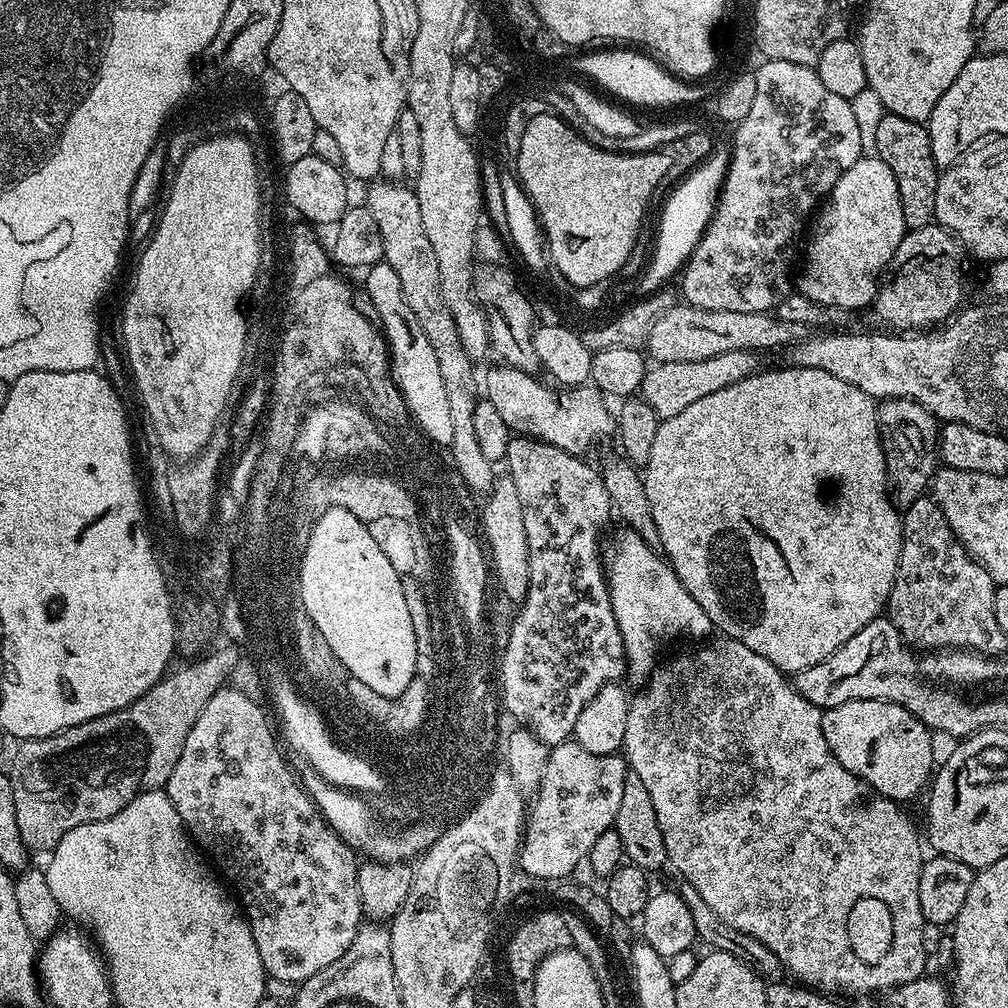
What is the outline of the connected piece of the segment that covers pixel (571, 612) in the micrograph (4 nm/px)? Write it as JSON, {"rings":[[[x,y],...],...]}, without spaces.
{"rings":[[[516,434],[509,439],[508,449],[504,455],[504,460],[508,468],[506,468],[506,475],[508,475],[514,482],[514,487],[518,490],[518,502],[522,502],[522,522],[526,525],[526,546],[528,547],[528,558],[530,560],[530,576],[528,578],[528,589],[524,595],[524,599],[519,601],[518,607],[520,608],[516,612],[516,617],[512,620],[512,629],[508,632],[508,641],[504,644],[504,653],[502,651],[498,656],[498,699],[499,703],[502,705],[503,711],[509,712],[514,719],[517,720],[517,725],[523,726],[527,731],[531,732],[536,739],[541,740],[546,746],[555,746],[557,744],[564,743],[565,740],[572,736],[572,731],[574,730],[574,722],[578,722],[578,714],[582,714],[582,710],[586,710],[586,706],[590,702],[590,698],[594,698],[594,694],[598,694],[598,690],[602,690],[602,686],[607,684],[615,684],[625,675],[626,665],[624,662],[624,643],[622,642],[622,634],[618,630],[618,622],[614,618],[614,610],[612,609],[612,603],[610,602],[610,596],[608,594],[608,581],[606,579],[606,568],[602,563],[602,556],[600,560],[600,535],[604,532],[604,527],[608,524],[608,519],[613,519],[614,509],[612,506],[612,499],[610,494],[606,494],[606,486],[604,485],[604,480],[600,476],[599,471],[595,467],[592,468],[587,464],[587,459],[570,454],[566,450],[558,450],[558,446],[550,446],[546,442],[542,442],[539,438],[533,438],[527,434]]]}

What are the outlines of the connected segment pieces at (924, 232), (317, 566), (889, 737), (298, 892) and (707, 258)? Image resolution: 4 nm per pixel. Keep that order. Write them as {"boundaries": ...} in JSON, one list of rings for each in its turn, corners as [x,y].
{"boundaries":[[[[935,222],[905,231],[892,257],[893,276],[885,284],[883,281],[876,293],[874,309],[885,324],[881,325],[888,330],[926,330],[943,325],[965,303],[964,259],[960,241]]],[[[346,508],[328,509],[328,517],[320,520],[318,527],[312,531],[312,544],[306,546],[306,559],[308,573],[304,578],[304,604],[312,611],[314,623],[320,624],[320,628],[326,632],[330,642],[334,642],[337,647],[337,653],[349,664],[353,671],[356,671],[363,680],[368,680],[368,685],[378,690],[399,690],[402,682],[406,682],[408,676],[412,673],[412,633],[414,625],[408,624],[408,613],[411,612],[409,606],[406,606],[406,594],[403,592],[404,581],[400,578],[397,565],[383,552],[380,547],[381,541],[368,540],[368,532],[364,532],[364,528],[360,528],[360,524],[356,524],[356,514],[351,513]]],[[[855,700],[842,702],[842,706],[826,708],[822,711],[822,734],[826,734],[826,746],[858,778],[865,780],[878,794],[897,802],[912,800],[925,791],[926,785],[934,775],[932,764],[933,733],[914,714],[902,706],[885,700]]],[[[220,689],[213,694],[213,697],[203,707],[190,734],[186,737],[186,744],[182,747],[182,754],[179,755],[173,773],[169,776],[166,791],[170,802],[174,802],[174,810],[178,810],[178,814],[188,830],[188,835],[203,849],[206,856],[206,851],[208,851],[207,859],[215,865],[218,872],[218,867],[220,867],[219,875],[227,881],[231,891],[238,897],[250,930],[254,934],[254,942],[258,946],[262,966],[269,977],[299,986],[314,974],[326,970],[326,966],[330,966],[330,962],[338,962],[338,958],[342,958],[342,954],[346,954],[346,950],[350,950],[350,942],[354,942],[356,931],[360,929],[362,923],[360,891],[356,885],[357,853],[327,824],[323,813],[317,808],[317,804],[309,802],[301,795],[300,788],[296,787],[292,776],[285,772],[283,764],[280,763],[276,749],[272,746],[272,739],[268,736],[268,729],[264,726],[264,720],[260,720],[260,712],[256,712],[256,708],[253,708],[248,700],[244,700],[243,696],[237,695],[236,692],[223,692]]],[[[764,60],[761,65],[754,72],[756,85],[750,114],[746,114],[743,122],[734,128],[736,137],[730,143],[728,172],[724,175],[720,199],[678,276],[680,288],[684,291],[683,299],[702,310],[771,313],[794,288],[793,281],[792,284],[788,281],[788,271],[792,268],[792,244],[799,240],[801,243],[806,225],[818,205],[832,191],[838,178],[842,178],[842,174],[846,174],[846,170],[850,170],[850,166],[854,166],[862,156],[862,141],[852,102],[842,98],[842,94],[826,90],[815,67],[807,68],[781,60]]]]}

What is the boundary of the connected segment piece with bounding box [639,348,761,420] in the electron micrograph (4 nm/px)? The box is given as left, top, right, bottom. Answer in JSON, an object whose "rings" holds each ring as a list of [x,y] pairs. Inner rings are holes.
{"rings":[[[743,348],[730,350],[726,354],[718,354],[714,358],[702,358],[698,362],[656,362],[644,375],[639,395],[654,408],[661,420],[674,418],[674,414],[682,414],[686,406],[706,398],[706,394],[714,394],[714,390],[722,390],[722,386],[734,386],[734,382],[742,382],[747,376],[753,376],[761,367],[755,351]]]}

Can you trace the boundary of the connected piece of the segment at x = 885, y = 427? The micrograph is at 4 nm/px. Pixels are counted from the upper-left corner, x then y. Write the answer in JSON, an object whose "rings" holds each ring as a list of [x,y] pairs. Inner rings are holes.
{"rings":[[[881,400],[876,409],[876,417],[880,423],[880,442],[884,445],[886,470],[890,495],[897,507],[903,510],[909,508],[919,496],[925,495],[931,485],[938,467],[938,421],[924,407],[913,400]]]}

